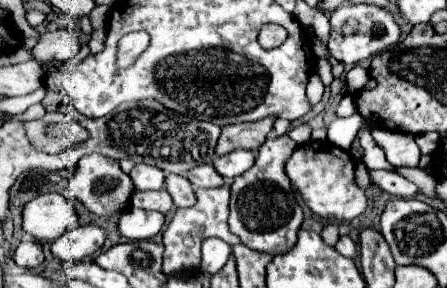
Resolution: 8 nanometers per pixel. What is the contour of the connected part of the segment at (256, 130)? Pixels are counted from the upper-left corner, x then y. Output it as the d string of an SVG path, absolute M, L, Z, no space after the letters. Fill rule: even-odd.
M267 116L267 118L257 120L257 122L243 122L243 124L225 126L221 130L215 154L223 156L223 154L229 154L235 148L257 150L265 142L265 138L271 132L275 120L277 120L275 116Z

